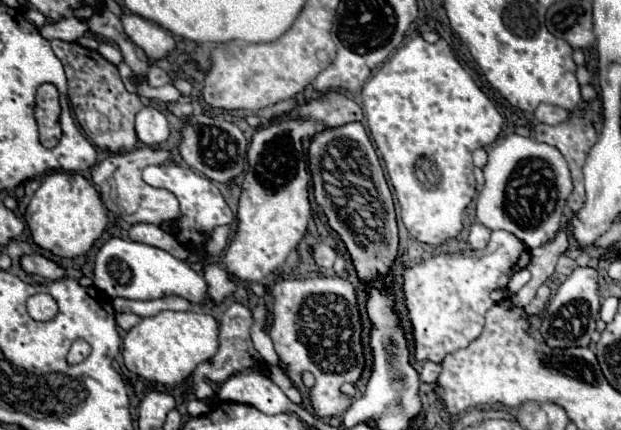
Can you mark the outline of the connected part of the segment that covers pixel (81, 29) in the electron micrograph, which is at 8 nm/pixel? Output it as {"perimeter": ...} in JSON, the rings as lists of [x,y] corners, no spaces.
{"perimeter":[[[69,17],[69,19],[63,19],[63,21],[57,21],[57,23],[45,23],[41,27],[41,35],[45,39],[59,39],[59,41],[75,42],[79,37],[87,35],[89,27],[85,21],[81,19],[75,19],[75,17]]]}

